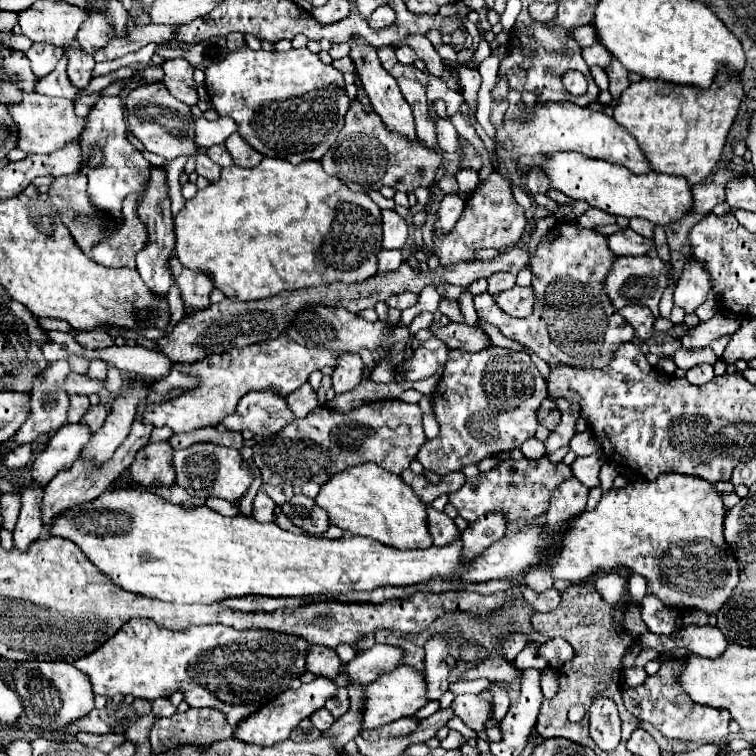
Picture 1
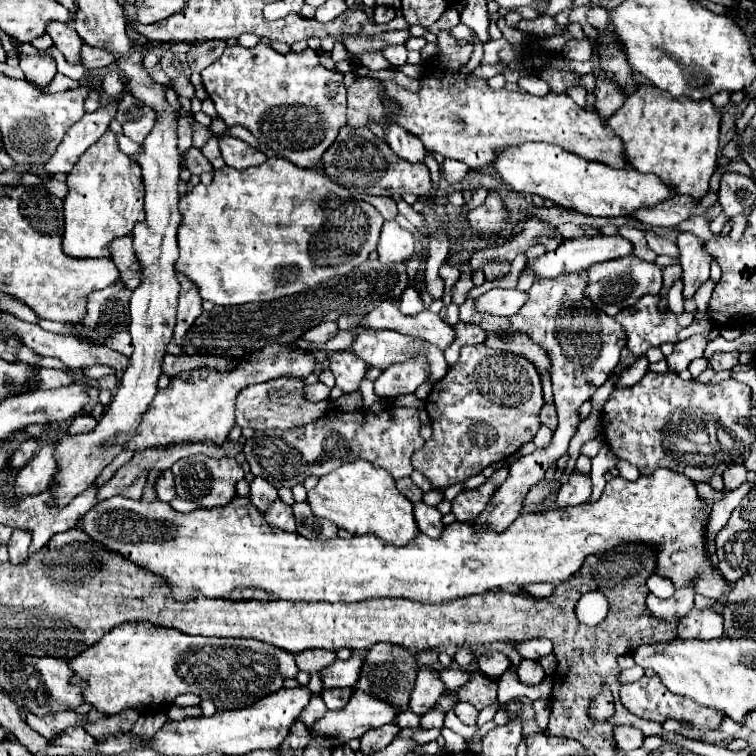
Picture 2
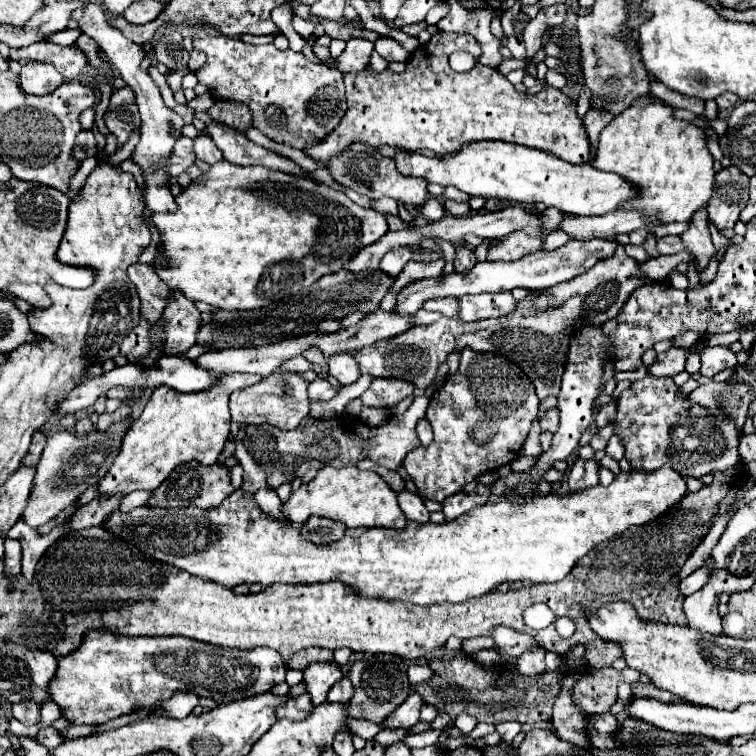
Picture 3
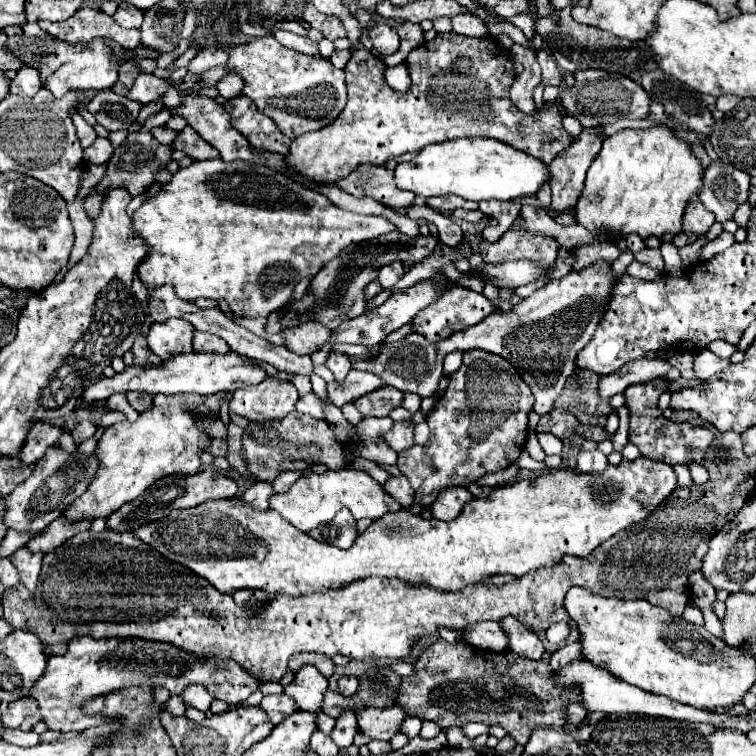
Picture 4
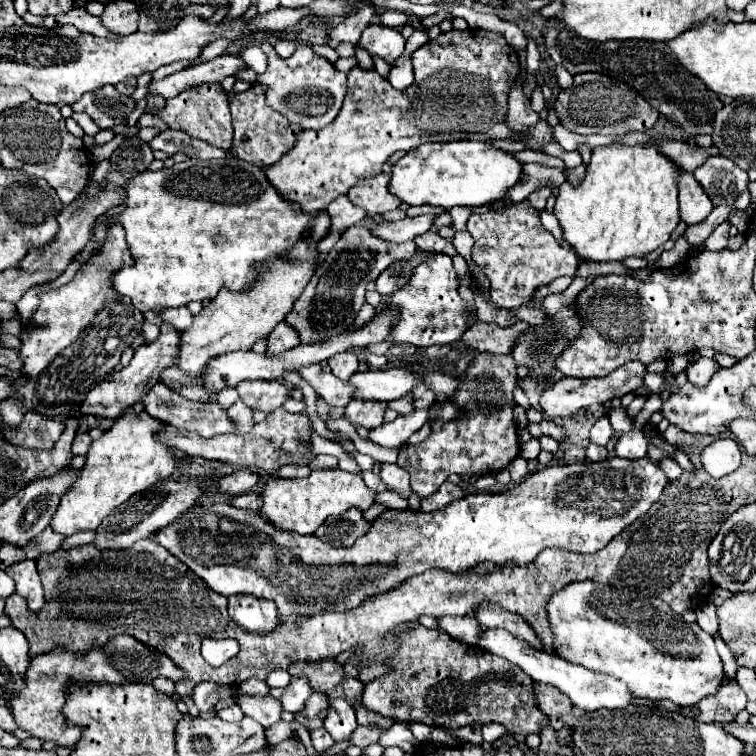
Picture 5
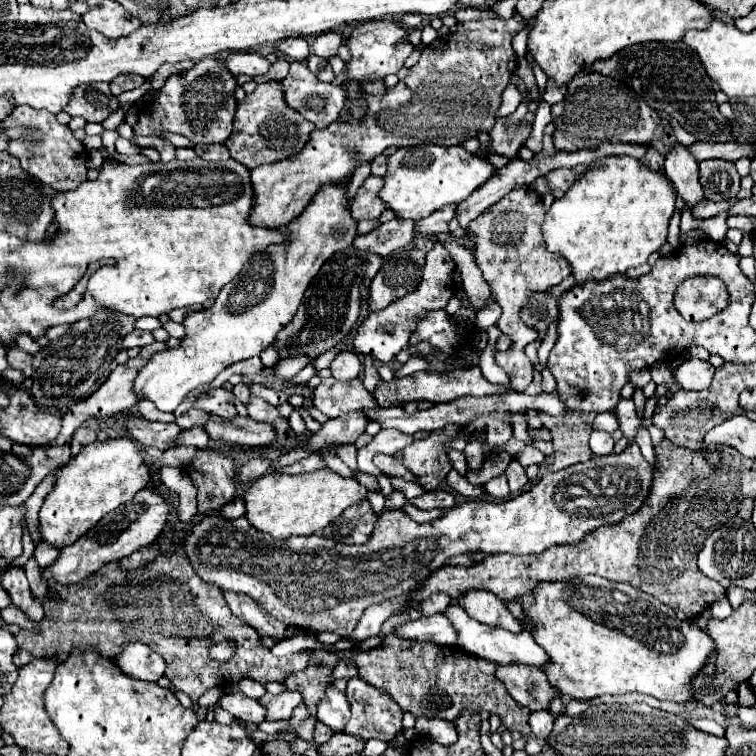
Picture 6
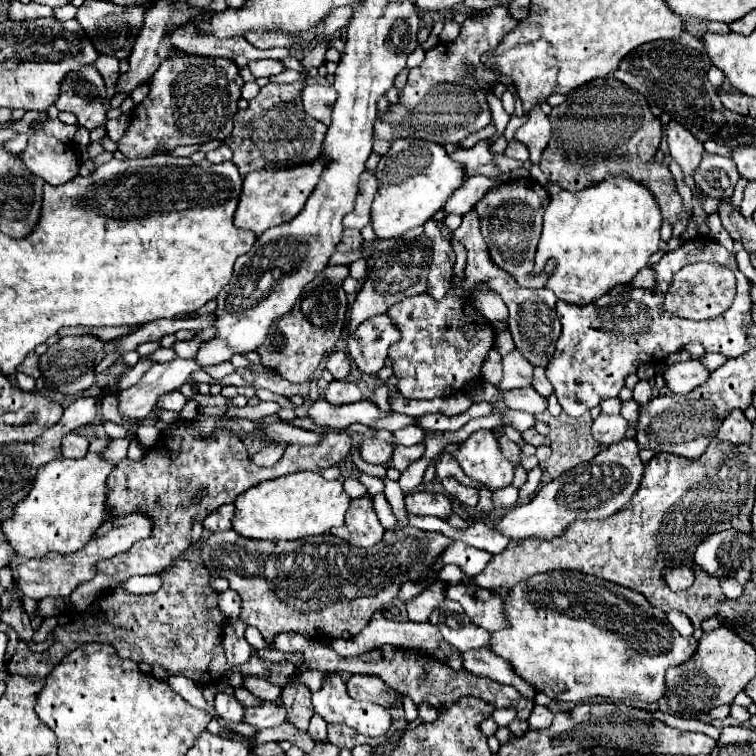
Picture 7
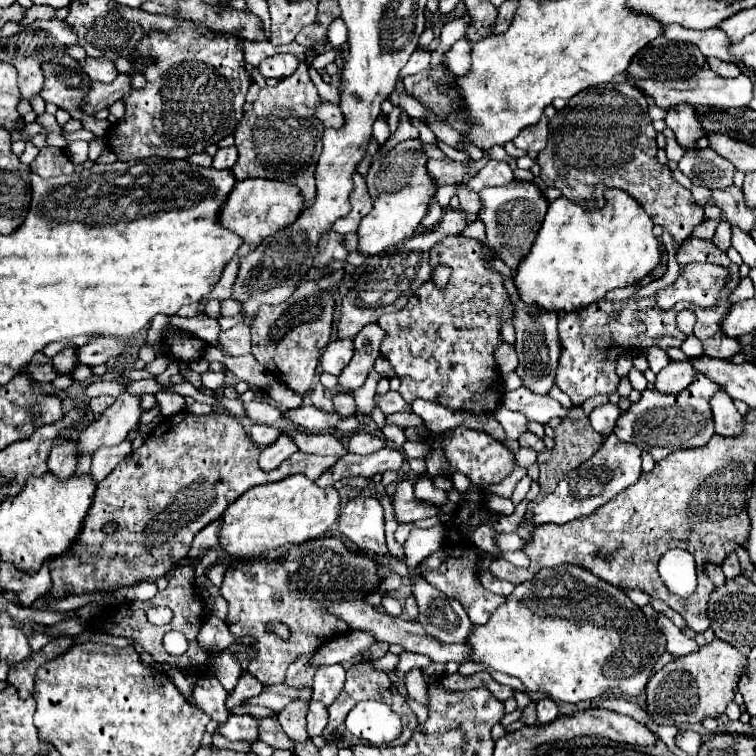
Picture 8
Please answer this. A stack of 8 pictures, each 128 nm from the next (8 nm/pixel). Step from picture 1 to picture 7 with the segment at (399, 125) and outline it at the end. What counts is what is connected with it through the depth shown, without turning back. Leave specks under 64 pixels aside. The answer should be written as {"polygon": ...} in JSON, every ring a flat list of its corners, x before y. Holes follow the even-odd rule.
{"polygon":[[412,138,394,140,390,150,380,158,374,174,378,178,378,192,372,204,370,224,378,240,400,238,404,232,422,226,464,182,464,170,458,162,450,160,440,144]]}

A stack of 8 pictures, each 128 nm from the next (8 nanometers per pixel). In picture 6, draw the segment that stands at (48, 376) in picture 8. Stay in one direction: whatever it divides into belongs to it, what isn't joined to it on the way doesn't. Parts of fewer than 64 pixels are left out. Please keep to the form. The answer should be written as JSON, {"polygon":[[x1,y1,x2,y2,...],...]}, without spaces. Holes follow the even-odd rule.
{"polygon":[[12,346,12,348,8,350,8,362,10,362,12,368,22,370,26,376,32,376,32,354,22,352,20,348]]}

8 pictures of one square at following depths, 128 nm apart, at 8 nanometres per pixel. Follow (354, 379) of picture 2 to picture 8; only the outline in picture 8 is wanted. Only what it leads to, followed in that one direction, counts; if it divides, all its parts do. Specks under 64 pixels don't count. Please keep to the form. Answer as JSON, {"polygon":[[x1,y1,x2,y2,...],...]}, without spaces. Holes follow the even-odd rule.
{"polygon":[[332,340,322,352,322,360,320,360,322,370,338,376,338,372,342,372,342,368,350,362,352,356,354,356,352,340]]}

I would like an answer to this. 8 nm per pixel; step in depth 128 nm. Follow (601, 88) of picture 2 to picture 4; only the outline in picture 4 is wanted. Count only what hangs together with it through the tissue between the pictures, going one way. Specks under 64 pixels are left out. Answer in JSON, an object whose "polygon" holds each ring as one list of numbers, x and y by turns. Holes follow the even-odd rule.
{"polygon":[[582,130,580,138,562,156,550,162,550,186,552,186,552,208,556,212,574,208,584,188,586,172,600,152,600,130]]}

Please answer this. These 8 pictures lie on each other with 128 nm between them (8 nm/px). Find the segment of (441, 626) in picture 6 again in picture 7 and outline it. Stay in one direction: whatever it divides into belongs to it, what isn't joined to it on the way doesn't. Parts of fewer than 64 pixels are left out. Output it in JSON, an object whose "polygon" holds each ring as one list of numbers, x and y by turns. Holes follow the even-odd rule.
{"polygon":[[376,612,374,616,372,616,372,620,368,622,368,626,360,632,360,634,356,634,356,636,352,636,352,638,336,638,336,640,332,640,328,646,338,654,338,656,358,656,358,654,366,654,366,652,372,652,372,650,376,650,376,648,382,648,382,646,386,646,386,644,394,644,394,646,404,646,404,648,416,648,416,650,424,650,424,652,432,652,432,650,436,650,438,648,438,642,442,640,442,636,440,636,440,632,430,624,430,622,424,622,424,624,416,624,416,622,394,622,394,620,390,620,388,616,384,616,382,612]]}

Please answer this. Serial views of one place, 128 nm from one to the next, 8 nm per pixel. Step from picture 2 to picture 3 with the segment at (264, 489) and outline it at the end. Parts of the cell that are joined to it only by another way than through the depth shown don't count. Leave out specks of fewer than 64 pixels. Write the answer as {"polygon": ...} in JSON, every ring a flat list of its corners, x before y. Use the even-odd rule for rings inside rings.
{"polygon":[[238,432,238,436,234,438,236,442,236,450,234,450,234,458,238,460,238,464,244,468,244,480,242,480,242,488,250,494,254,494,260,488,266,488,266,474,260,468,260,464,246,452,246,446,242,444,244,440,244,432]]}

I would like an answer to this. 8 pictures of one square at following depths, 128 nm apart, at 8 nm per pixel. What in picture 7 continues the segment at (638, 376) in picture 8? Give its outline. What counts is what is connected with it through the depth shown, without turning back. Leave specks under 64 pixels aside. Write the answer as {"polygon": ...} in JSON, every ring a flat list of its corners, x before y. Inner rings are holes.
{"polygon":[[638,380,636,388,634,388,632,392,634,392,634,400,636,400,640,406,644,406,644,404,652,398,652,394,654,394,648,380]]}

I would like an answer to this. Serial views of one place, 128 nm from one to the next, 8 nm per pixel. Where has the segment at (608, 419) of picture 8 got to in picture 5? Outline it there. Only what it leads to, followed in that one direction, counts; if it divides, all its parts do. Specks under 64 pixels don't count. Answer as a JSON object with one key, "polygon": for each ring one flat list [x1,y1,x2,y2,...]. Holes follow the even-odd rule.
{"polygon":[[590,442,588,450,586,450,586,456,588,456,590,462,600,462,600,460,608,458,608,450,606,450,606,446,598,446,598,444]]}

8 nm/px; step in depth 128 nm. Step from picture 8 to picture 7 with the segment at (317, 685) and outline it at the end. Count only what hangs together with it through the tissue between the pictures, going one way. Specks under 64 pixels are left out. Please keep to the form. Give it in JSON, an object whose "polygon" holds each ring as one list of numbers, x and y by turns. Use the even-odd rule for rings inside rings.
{"polygon":[[328,672,324,682,322,682,322,688,318,692,312,694,312,704,314,704,314,710,330,724,345,724,354,728,358,734,364,734,364,736,370,736,370,738,376,738,376,736,384,736,392,724,390,720,390,712,386,712,386,708,382,708,380,704,372,704,372,702,356,702,348,696,346,692,346,682,342,680,340,674,336,672]]}

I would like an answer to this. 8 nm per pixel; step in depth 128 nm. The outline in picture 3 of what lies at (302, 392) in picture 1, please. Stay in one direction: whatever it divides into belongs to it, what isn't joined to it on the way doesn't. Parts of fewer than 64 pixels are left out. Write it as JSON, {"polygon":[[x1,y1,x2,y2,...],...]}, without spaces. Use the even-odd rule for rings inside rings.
{"polygon":[[316,378,314,382,310,382,310,388,308,388,308,396,312,400,330,400,338,394,338,390,328,382,328,380,322,380,322,378]]}

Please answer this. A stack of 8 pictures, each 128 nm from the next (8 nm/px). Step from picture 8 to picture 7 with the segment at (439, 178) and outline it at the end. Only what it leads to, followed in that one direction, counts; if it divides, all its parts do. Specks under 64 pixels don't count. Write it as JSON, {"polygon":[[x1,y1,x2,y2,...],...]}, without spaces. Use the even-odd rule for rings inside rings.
{"polygon":[[488,140,478,142,474,148,470,150,456,150,450,154,452,160,456,160,458,164,462,164,462,168,466,168,466,178,476,176,476,174,486,174,486,176,494,176,496,172,512,172,516,168,522,166,520,160,514,158,506,158,504,154,492,156,490,154,490,146]]}

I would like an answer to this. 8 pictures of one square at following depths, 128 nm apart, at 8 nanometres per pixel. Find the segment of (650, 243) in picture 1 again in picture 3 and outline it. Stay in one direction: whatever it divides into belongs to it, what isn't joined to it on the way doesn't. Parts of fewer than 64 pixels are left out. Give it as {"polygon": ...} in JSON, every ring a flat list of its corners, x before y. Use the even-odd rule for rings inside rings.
{"polygon":[[570,240,558,250,538,250,534,254,522,256,520,260,514,262,476,262,476,266,468,272,452,272,452,274,442,274,438,278,422,278,410,286,406,286,398,296,396,296,396,306,394,312,400,316,412,316,416,310,424,306,428,300,436,298,446,298,454,296,460,298,464,294,482,294,482,292,508,292,514,288,528,288,528,290,544,290,550,286,556,286,560,282,572,280,578,274,584,274,590,270,598,260,612,256,616,250,616,242,608,240,590,240,590,242,576,242]]}

